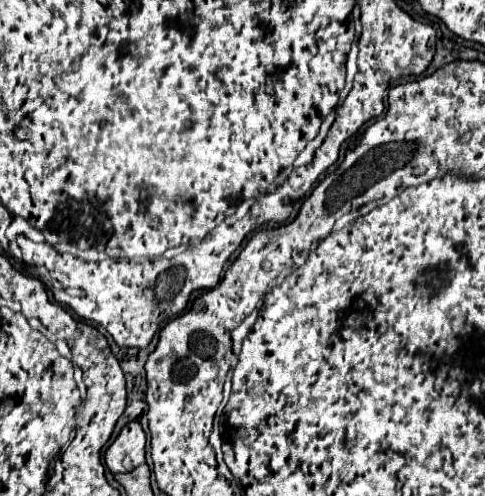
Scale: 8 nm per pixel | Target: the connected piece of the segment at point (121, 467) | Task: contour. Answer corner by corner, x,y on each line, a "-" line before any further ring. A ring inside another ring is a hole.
128,422
118,438
112,442
112,446
106,450
104,460
112,474
118,472
130,472
144,464
144,446
146,436
140,426
140,422

